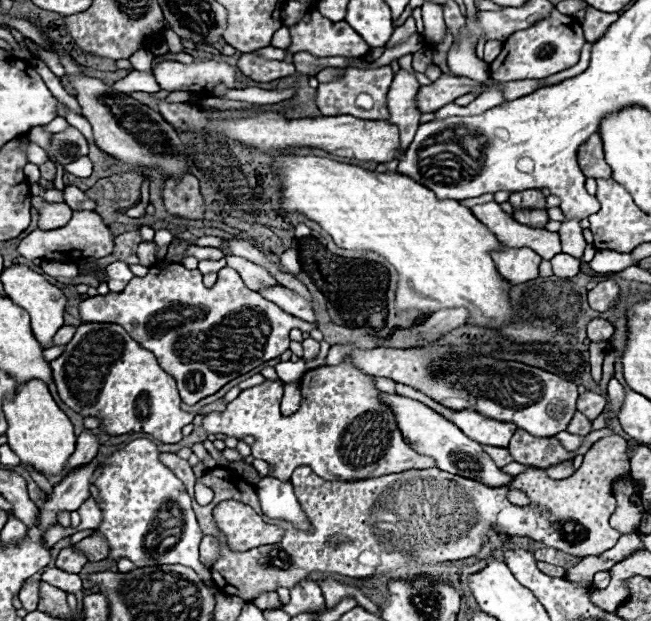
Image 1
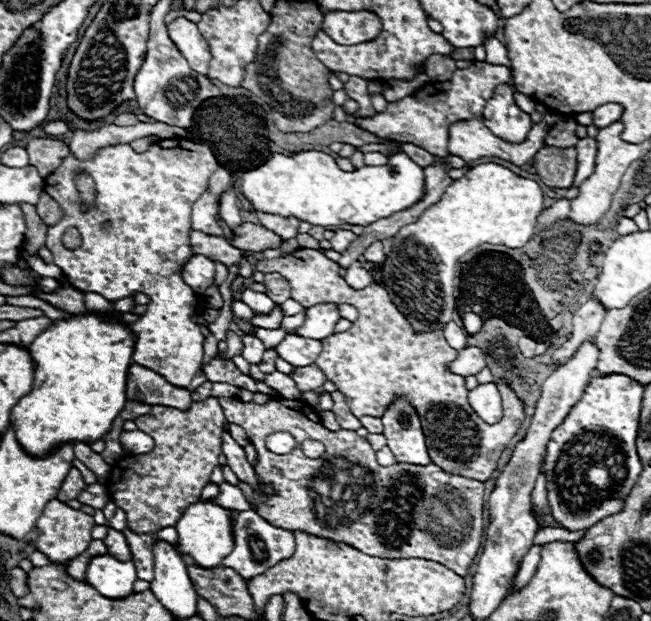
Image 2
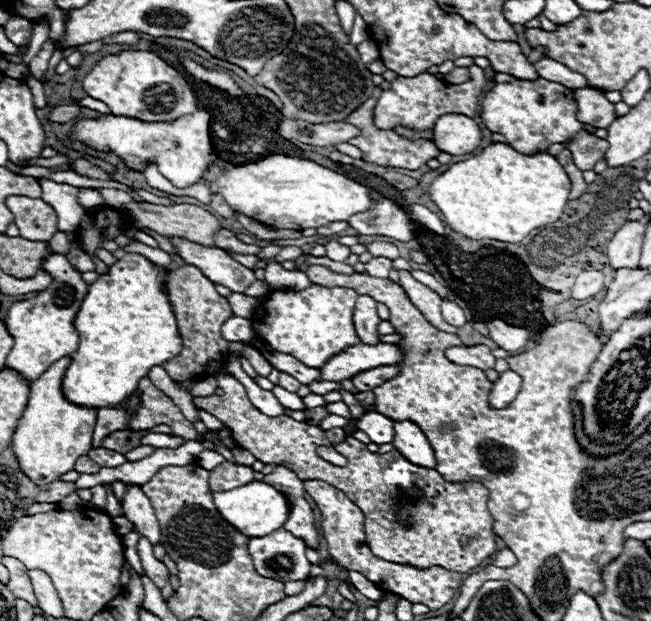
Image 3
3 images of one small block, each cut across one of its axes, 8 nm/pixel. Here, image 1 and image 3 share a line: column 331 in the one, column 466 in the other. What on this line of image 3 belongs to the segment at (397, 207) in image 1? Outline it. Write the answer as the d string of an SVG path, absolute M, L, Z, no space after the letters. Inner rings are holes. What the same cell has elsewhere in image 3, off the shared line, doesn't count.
M494 142L486 146L478 156L452 164L442 176L438 176L432 182L430 196L438 204L440 212L444 214L446 224L466 234L468 238L474 238L474 240L490 238L498 242L516 244L516 242L522 242L532 230L560 220L564 206L568 202L570 188L572 188L570 178L566 170L562 168L562 164L558 164L556 156L548 154L546 150L540 150L536 154L520 154L510 144Z

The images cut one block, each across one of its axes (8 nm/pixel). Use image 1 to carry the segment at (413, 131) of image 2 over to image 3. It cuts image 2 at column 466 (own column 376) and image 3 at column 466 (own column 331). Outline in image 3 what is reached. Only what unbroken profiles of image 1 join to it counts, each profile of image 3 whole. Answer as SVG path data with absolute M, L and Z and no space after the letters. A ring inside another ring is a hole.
M470 66L470 80L464 84L448 84L438 80L436 76L424 72L414 78L398 76L392 80L392 86L382 92L378 98L374 116L378 128L396 128L396 126L408 126L414 130L432 130L436 118L448 114L448 112L462 112L464 116L474 118L478 114L478 98L482 94L482 88L486 84L484 70L478 66Z

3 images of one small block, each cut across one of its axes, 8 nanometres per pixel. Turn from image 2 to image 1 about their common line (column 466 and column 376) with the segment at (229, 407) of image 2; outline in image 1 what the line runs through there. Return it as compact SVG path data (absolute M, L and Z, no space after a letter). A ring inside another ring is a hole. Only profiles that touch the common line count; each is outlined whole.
M606 436L592 444L590 452L584 456L584 464L580 470L564 480L552 480L540 468L526 468L522 474L514 476L512 484L500 488L488 488L476 480L468 480L450 472L442 472L438 468L428 470L406 470L400 474L386 474L380 478L366 478L356 482L326 482L318 478L308 466L296 468L292 474L294 492L306 516L310 518L314 530L304 534L290 524L280 519L262 517L266 523L275 524L284 528L284 536L276 544L258 546L240 554L220 550L218 560L212 564L212 580L218 590L226 594L236 594L244 600L252 600L260 592L276 590L278 586L292 588L300 580L304 580L310 572L336 572L342 576L364 578L374 574L384 574L386 570L400 568L404 564L416 562L444 562L444 560L460 560L480 552L480 534L498 526L510 536L528 536L536 542L544 542L550 548L562 550L572 556L592 556L602 554L612 548L620 532L610 528L608 518L616 508L616 500L612 496L612 482L620 476L628 474L628 460L626 460L626 440L620 436ZM510 488L520 488L528 494L528 506L514 506L506 500Z

